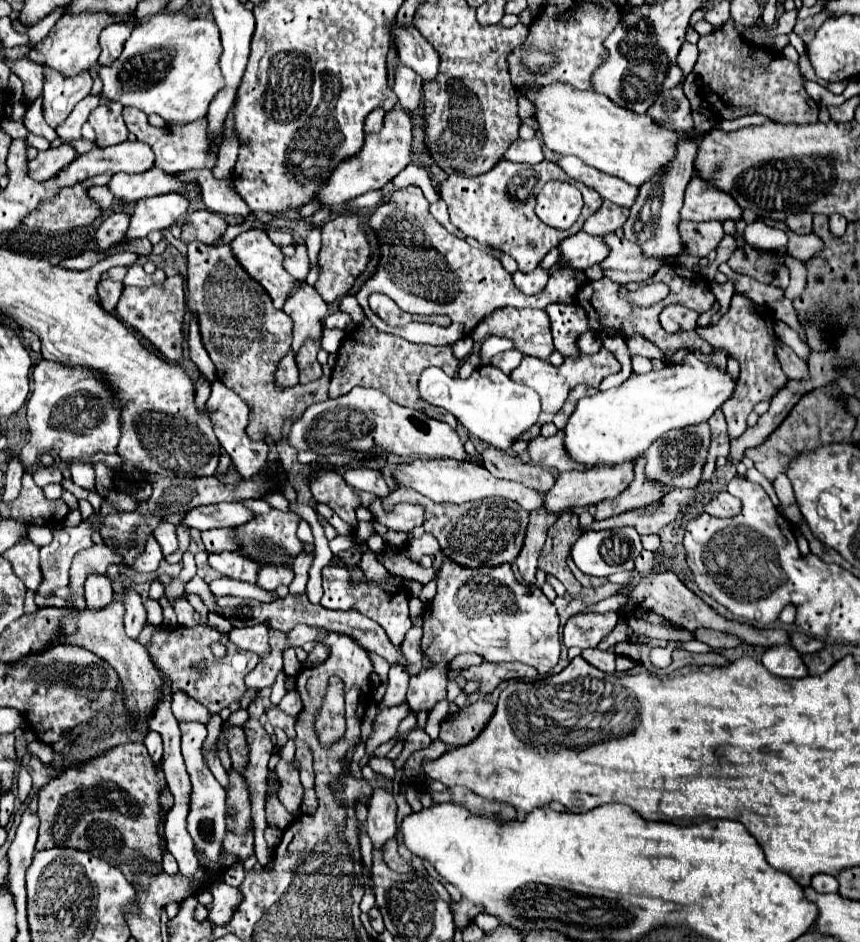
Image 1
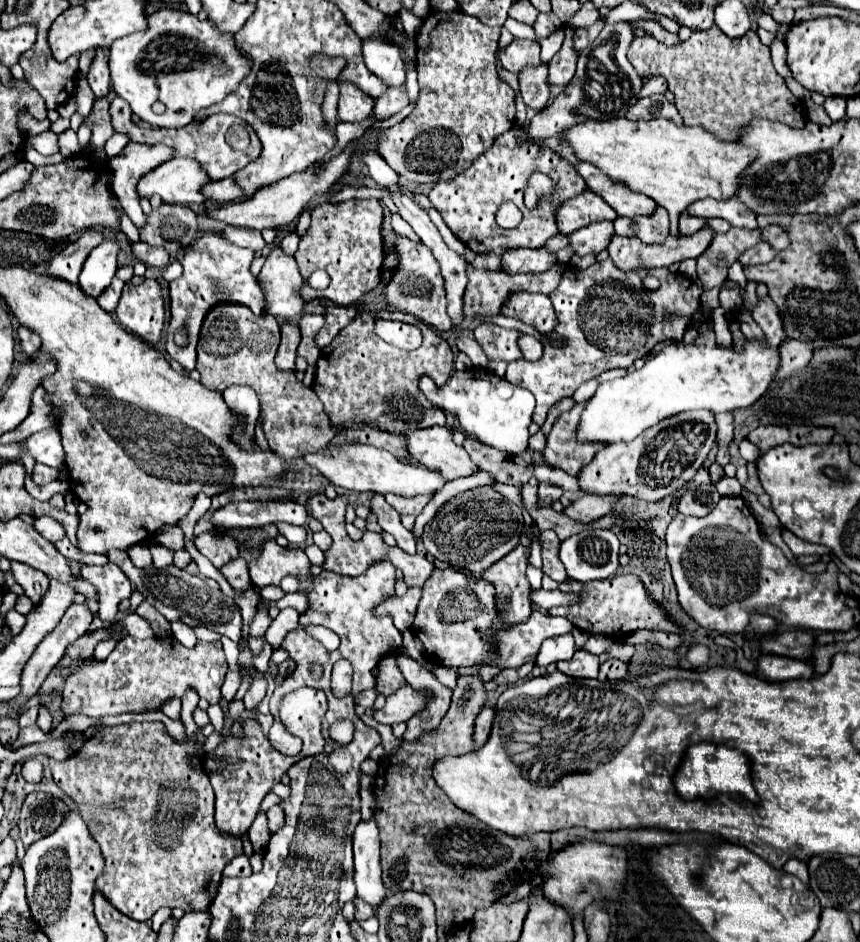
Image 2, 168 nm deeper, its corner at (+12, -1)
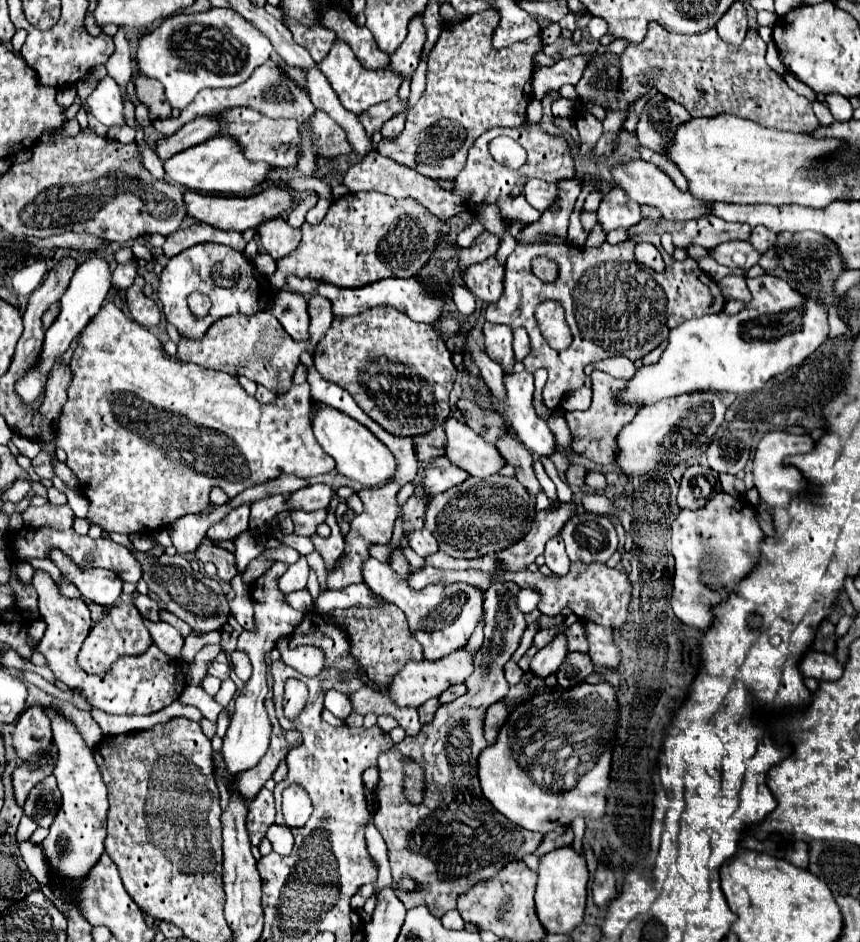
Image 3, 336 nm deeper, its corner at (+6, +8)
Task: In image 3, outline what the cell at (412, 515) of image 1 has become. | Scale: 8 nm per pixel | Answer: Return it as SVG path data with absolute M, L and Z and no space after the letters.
M436 457L428 467L424 467L424 477L422 477L422 491L426 495L438 495L446 489L452 489L454 485L460 485L468 479L470 475L456 465L452 465L446 457Z

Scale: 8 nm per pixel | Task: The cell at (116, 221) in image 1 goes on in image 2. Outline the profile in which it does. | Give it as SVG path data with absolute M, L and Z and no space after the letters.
M92 230L84 232L76 242L68 244L60 254L56 254L46 268L46 276L66 280L76 284L76 278L80 274L80 266L84 266L84 258L90 254L94 246L98 246L104 240L102 234L92 234Z

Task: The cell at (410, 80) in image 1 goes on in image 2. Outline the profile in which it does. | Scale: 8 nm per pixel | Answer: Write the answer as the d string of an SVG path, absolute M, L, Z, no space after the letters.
M370 36L362 40L364 62L388 86L402 86L406 82L404 60L396 42L386 36Z

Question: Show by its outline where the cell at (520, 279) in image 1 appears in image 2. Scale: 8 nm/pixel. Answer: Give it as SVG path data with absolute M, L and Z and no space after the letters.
M518 246L510 250L510 254L502 256L504 268L510 274L526 274L526 272L544 272L556 264L556 252L548 248L524 248Z

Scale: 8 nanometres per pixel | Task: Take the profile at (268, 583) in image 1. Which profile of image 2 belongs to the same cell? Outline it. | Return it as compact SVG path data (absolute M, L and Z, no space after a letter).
M242 556L234 558L232 562L224 564L220 568L220 574L228 580L228 584L234 588L234 590L246 590L250 582L250 572L248 572L248 564Z

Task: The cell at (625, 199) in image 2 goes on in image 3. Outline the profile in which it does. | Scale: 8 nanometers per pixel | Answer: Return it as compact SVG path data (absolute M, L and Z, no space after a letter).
M632 159L628 163L616 163L610 167L612 179L618 187L622 187L622 191L626 193L626 197L630 197L630 201L636 201L638 205L650 205L656 207L664 219L668 221L686 221L686 219L698 219L706 213L710 213L710 205L706 201L694 199L688 191L682 193L676 189L676 185L672 183L672 179L668 175L664 175L656 165L642 161L642 159Z

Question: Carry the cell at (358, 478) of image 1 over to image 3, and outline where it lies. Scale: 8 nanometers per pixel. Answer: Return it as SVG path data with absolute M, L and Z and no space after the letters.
M414 531L414 533L408 533L408 537L410 537L408 545L410 545L420 557L426 557L426 555L438 551L438 543L434 541L432 533L428 533L428 531Z

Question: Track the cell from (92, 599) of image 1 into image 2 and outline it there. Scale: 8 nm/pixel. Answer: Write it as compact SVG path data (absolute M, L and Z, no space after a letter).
M72 604L66 610L58 626L38 644L32 658L26 662L22 670L22 682L20 682L22 694L32 696L40 690L48 674L54 670L54 666L64 656L66 648L74 640L84 636L90 622L92 622L92 612L88 610L86 604Z

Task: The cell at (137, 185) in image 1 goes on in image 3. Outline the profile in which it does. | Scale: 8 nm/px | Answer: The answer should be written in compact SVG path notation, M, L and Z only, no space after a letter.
M212 137L200 145L194 145L190 149L184 149L176 153L174 157L164 161L164 171L168 179L172 179L176 185L182 185L184 189L190 191L200 191L208 195L230 195L230 193L246 193L254 185L262 183L270 175L270 165L268 163L250 163L246 157L240 153L240 147L236 141L228 137Z

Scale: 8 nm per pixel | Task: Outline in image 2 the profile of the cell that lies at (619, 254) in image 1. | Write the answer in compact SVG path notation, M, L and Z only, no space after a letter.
M704 226L702 230L698 230L696 234L692 236L672 236L668 234L668 238L660 244L644 244L640 242L640 238L628 238L628 236L614 236L612 242L608 244L608 252L610 252L610 258L616 262L616 266L620 266L620 270L634 270L638 266L670 266L670 264L676 264L676 262L682 262L686 258L698 258L712 242L714 238L714 230L710 226Z

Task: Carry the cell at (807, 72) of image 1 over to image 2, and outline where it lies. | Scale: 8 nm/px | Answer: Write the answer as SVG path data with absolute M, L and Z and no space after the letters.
M774 38L772 42L770 42L770 52L772 52L772 62L774 62L774 68L776 68L776 72L780 74L780 76L792 76L790 74L790 70L788 70L788 66L786 66L786 44L784 44L784 40L780 40L780 38Z

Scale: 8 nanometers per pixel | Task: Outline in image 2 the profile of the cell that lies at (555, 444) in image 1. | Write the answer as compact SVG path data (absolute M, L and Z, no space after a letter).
M576 404L572 410L564 412L554 422L554 428L548 434L546 450L542 452L544 462L548 466L560 468L560 470L564 470L572 476L578 476L580 470L604 446L602 442L578 442L576 430L578 430L578 424L580 424L582 410L584 410L584 406Z

